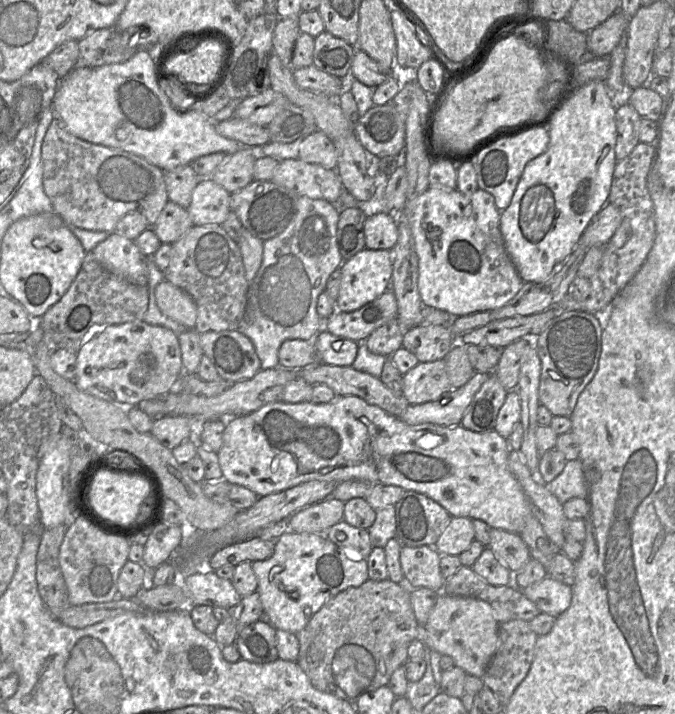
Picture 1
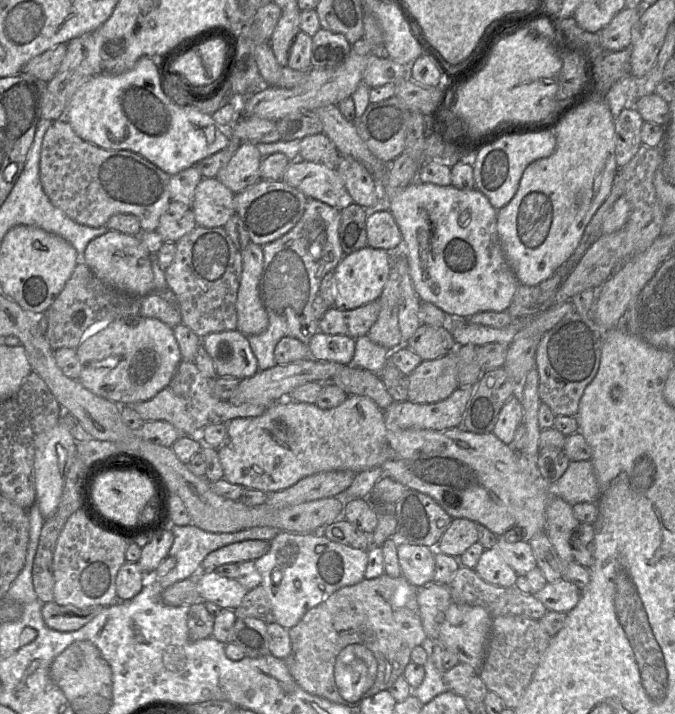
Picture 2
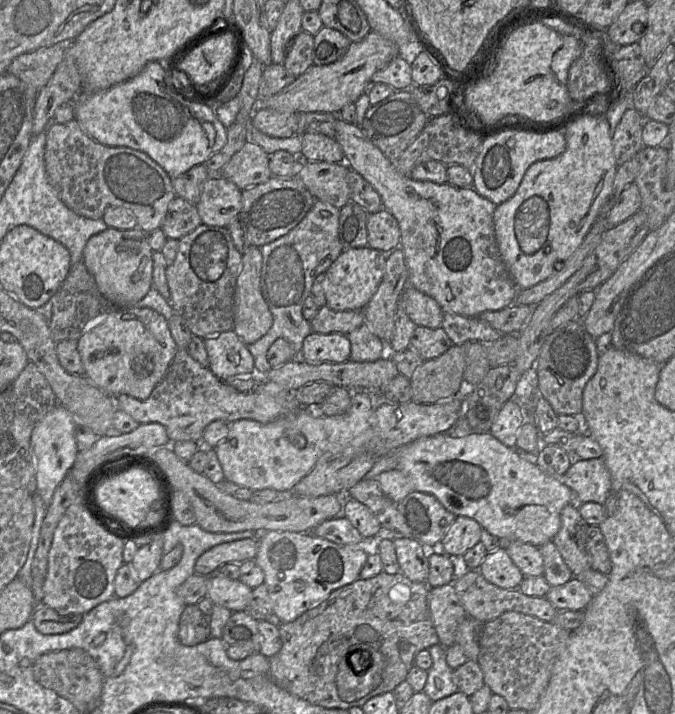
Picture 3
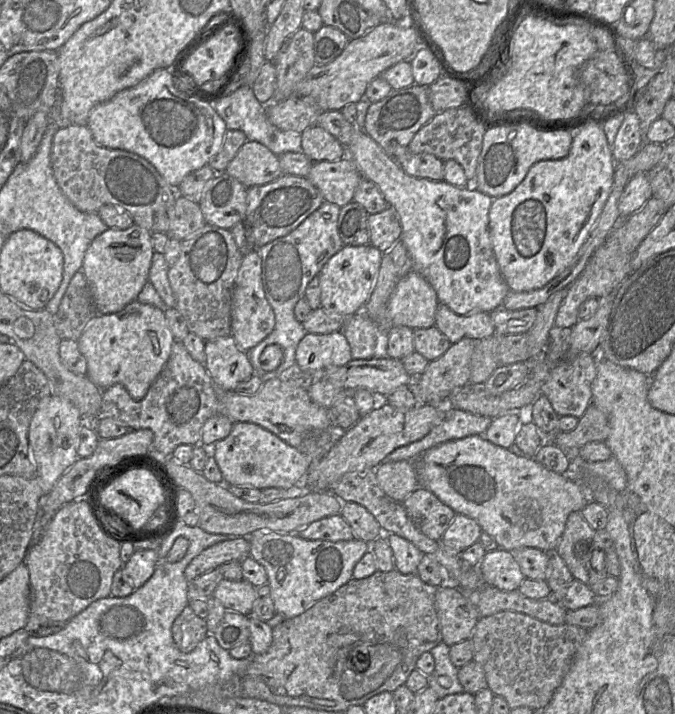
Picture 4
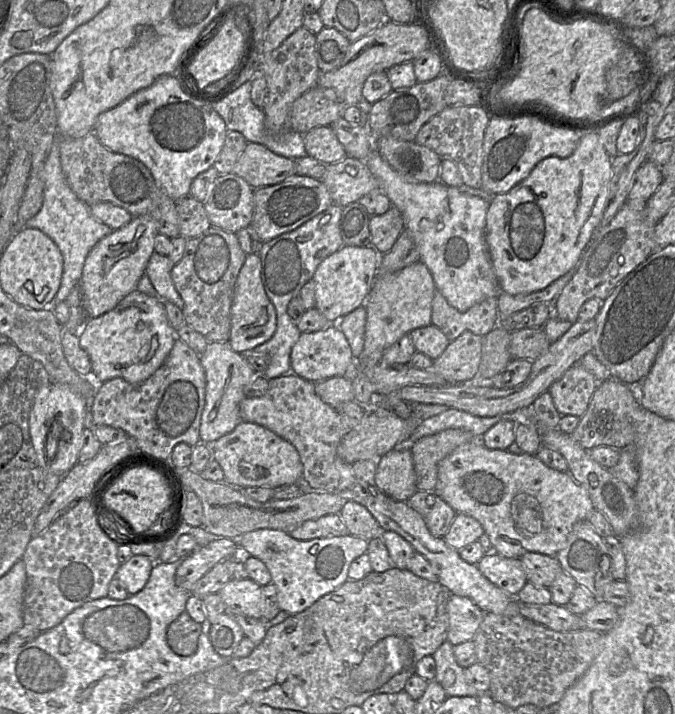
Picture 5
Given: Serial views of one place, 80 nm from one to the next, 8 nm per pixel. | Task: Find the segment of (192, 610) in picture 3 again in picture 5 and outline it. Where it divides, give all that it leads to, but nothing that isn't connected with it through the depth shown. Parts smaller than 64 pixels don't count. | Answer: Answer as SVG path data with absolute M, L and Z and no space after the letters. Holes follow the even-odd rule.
M184 611L168 627L167 642L172 651L179 656L190 656L197 650L198 638L203 625L195 622Z

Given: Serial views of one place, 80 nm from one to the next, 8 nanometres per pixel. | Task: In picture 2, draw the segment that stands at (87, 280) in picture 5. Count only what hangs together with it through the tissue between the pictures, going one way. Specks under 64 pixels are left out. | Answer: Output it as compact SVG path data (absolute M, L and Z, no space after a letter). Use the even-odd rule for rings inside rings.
M109 230L89 242L81 261L104 283L129 296L142 299L155 291L150 251L139 235Z

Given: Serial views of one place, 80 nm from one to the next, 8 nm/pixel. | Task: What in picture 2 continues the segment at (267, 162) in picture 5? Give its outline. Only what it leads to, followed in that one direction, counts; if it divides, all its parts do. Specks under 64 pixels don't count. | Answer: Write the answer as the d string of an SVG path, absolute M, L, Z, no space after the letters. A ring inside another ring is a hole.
M242 142L228 163L218 171L216 178L236 194L261 180L261 160L256 144Z

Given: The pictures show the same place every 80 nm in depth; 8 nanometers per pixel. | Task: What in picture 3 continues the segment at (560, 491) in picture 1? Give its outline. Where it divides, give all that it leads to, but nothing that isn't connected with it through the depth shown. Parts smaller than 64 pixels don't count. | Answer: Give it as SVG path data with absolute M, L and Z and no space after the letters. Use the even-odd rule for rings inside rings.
M602 457L573 459L561 479L573 492L577 504L595 502L604 505L611 490L610 473Z

